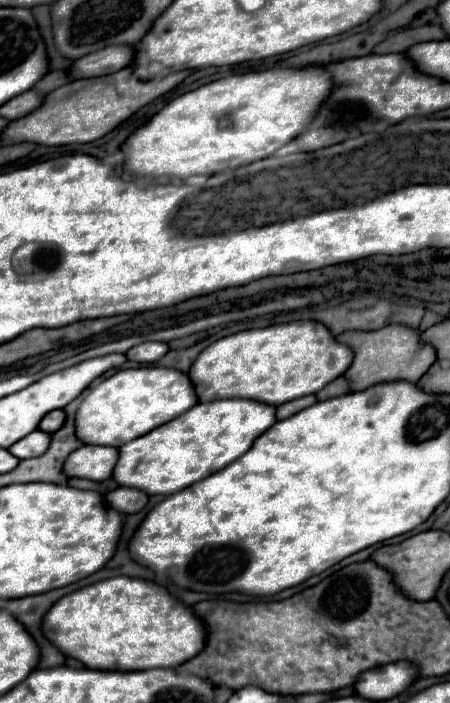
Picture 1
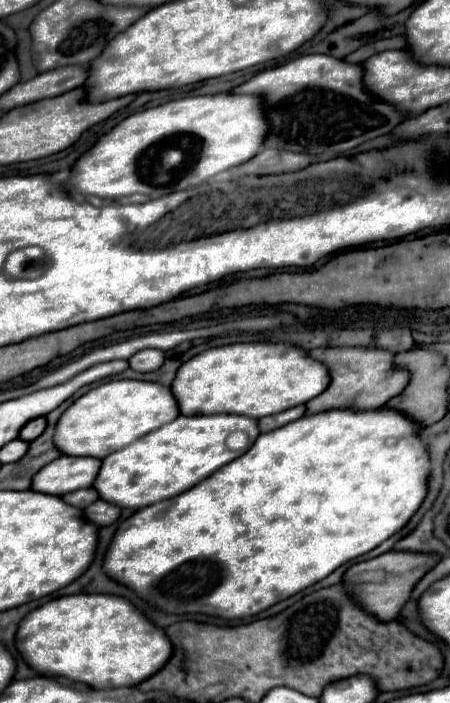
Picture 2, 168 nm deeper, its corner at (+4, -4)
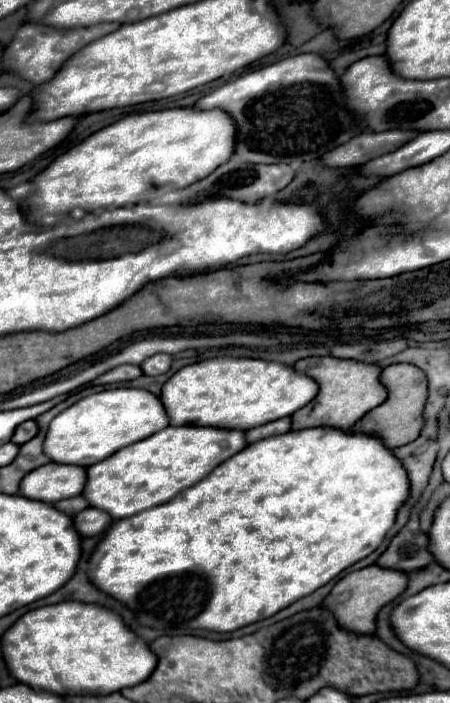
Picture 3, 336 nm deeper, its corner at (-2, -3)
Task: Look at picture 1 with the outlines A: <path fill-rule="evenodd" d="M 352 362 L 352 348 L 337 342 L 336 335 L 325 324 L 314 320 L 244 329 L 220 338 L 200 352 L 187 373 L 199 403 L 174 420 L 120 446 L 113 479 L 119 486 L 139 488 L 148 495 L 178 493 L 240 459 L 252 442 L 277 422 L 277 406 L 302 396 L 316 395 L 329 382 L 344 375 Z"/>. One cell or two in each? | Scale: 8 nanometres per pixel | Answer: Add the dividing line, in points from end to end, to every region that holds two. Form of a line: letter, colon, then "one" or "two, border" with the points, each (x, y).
A: two, border (199, 402), (217, 398), (247, 397), (276, 406)

